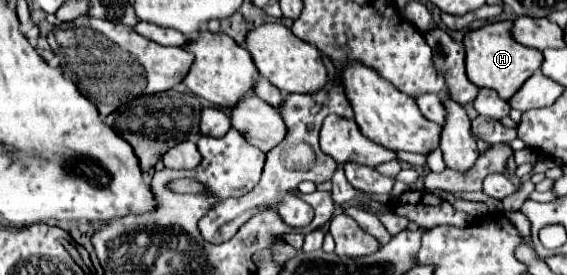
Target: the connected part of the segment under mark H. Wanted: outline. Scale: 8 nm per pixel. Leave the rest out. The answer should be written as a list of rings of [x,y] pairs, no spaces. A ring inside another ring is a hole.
[[[496,21],[496,23],[488,23],[480,29],[468,31],[464,35],[464,45],[466,45],[468,79],[476,87],[494,89],[506,101],[520,89],[520,85],[524,85],[524,81],[528,77],[532,77],[532,73],[536,69],[540,69],[540,65],[544,61],[544,55],[538,49],[530,49],[530,47],[524,47],[518,41],[514,41],[512,21]]]

